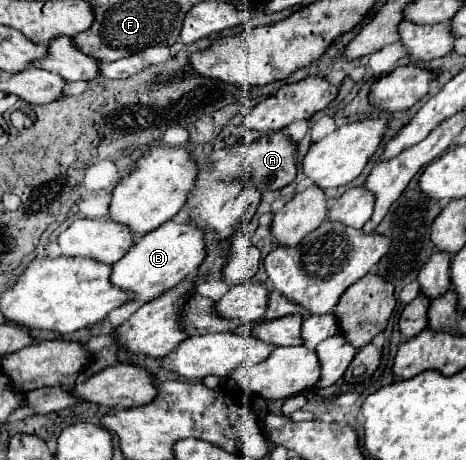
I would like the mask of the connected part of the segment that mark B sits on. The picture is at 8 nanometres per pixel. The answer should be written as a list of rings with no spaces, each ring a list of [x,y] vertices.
[[[170,219],[158,229],[142,235],[136,245],[112,265],[112,283],[126,291],[132,291],[134,301],[150,301],[178,285],[186,275],[194,273],[204,261],[204,257],[204,233],[188,221]]]

